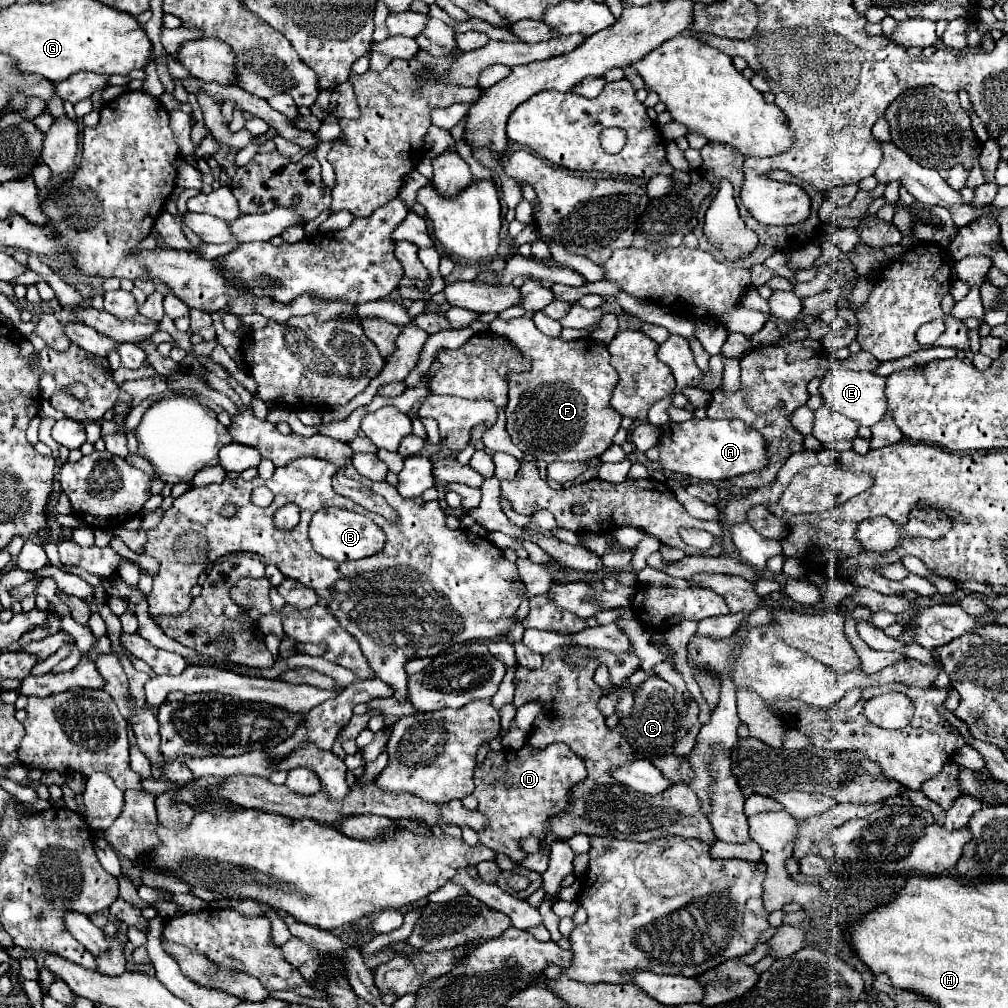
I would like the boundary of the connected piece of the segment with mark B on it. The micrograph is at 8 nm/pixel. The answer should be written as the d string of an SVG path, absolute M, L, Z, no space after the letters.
M322 508L312 516L310 522L310 540L314 550L324 556L324 558L334 558L336 562L346 562L346 560L358 560L358 558L368 558L376 552L380 552L386 544L386 534L378 524L374 524L370 518L356 514L346 508Z

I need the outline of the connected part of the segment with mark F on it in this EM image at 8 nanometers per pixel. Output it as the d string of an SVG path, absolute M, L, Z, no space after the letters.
M496 318L490 322L490 330L512 340L522 356L530 360L530 372L510 372L508 374L508 406L506 406L506 430L512 442L522 450L534 454L538 460L544 462L584 462L602 456L614 442L614 434L620 428L622 416L610 406L612 390L618 382L618 372L610 364L610 354L602 342L592 338L564 342L560 338L546 336L540 332L532 320L528 318L514 318L514 320L500 320Z

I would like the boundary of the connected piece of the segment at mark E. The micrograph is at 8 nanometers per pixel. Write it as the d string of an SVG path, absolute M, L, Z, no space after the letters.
M844 368L830 370L820 384L820 396L824 398L824 404L830 410L858 422L860 426L874 426L878 420L882 420L882 416L888 410L884 390L886 390L886 378L880 378L874 372L852 372Z

